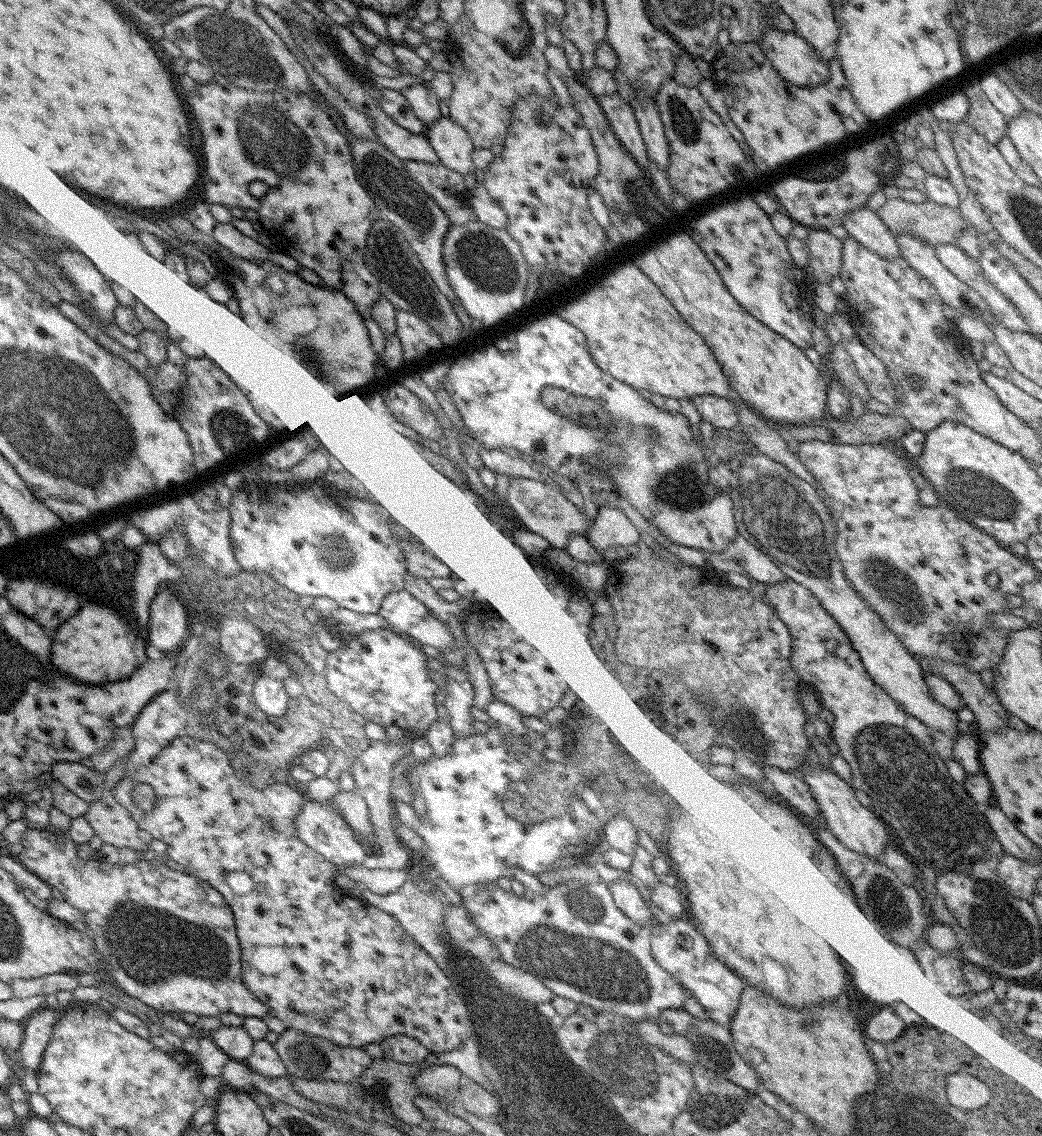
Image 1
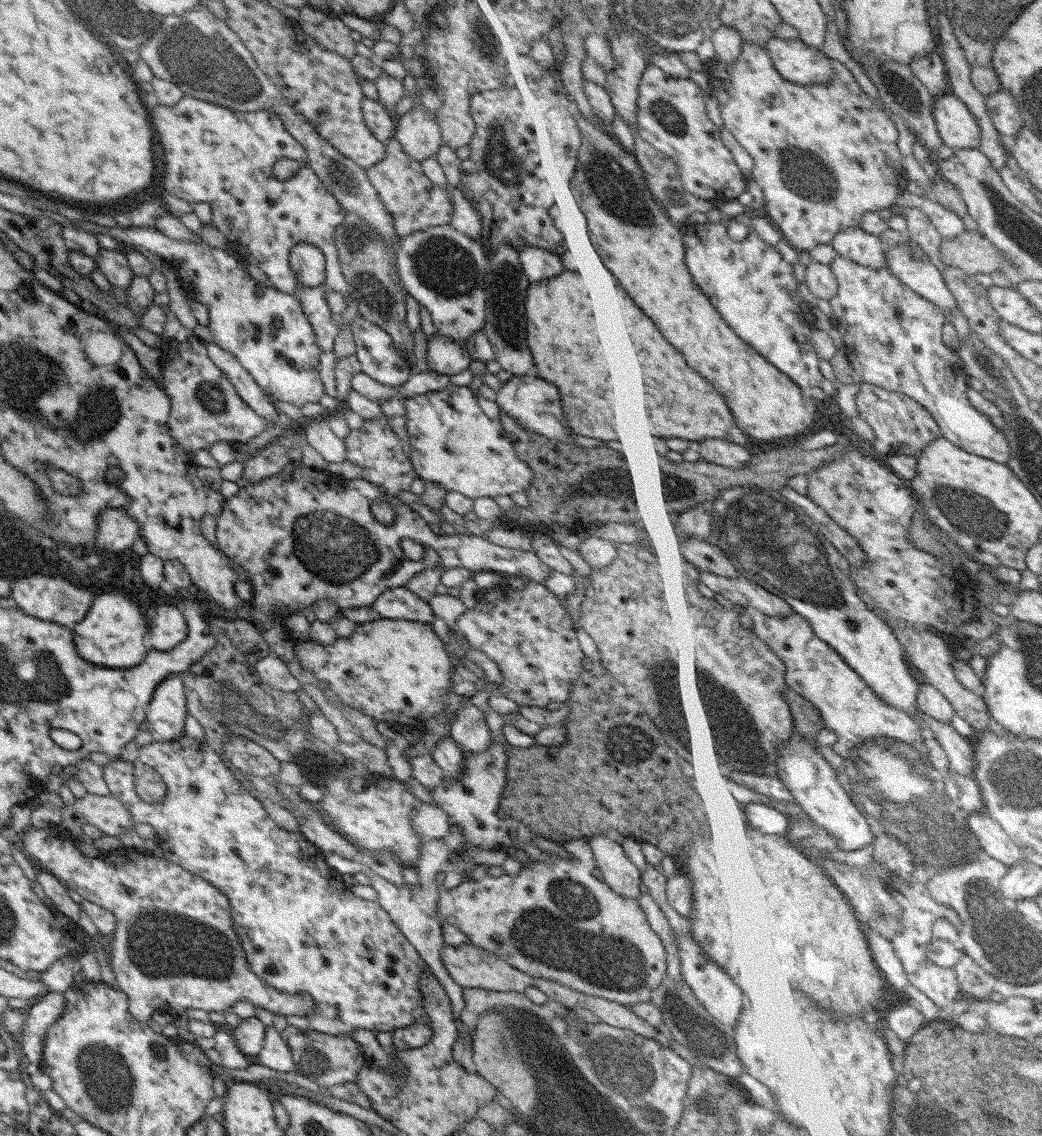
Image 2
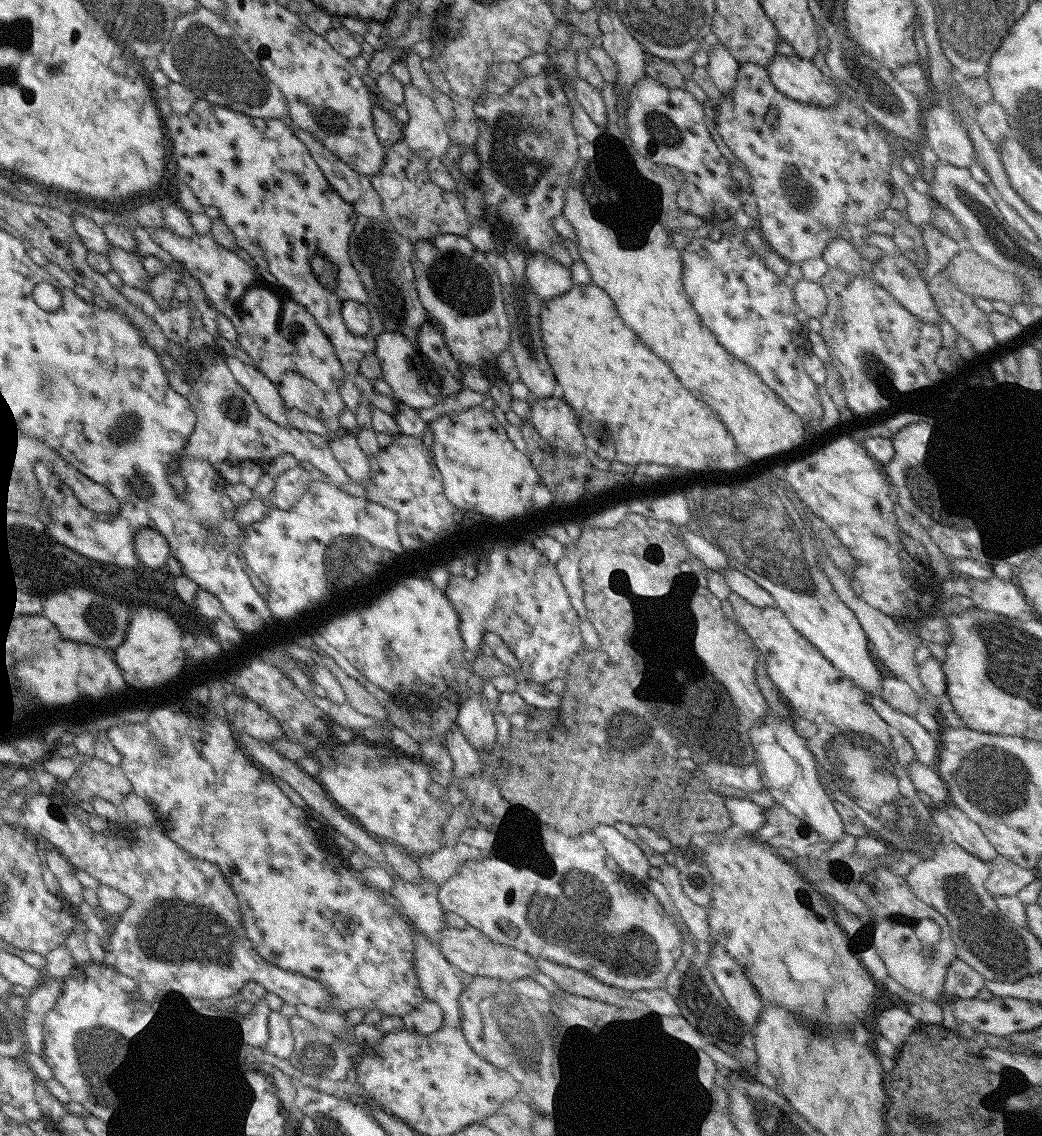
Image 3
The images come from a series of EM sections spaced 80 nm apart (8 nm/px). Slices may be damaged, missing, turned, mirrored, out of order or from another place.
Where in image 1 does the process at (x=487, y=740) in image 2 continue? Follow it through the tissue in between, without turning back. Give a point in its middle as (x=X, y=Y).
(x=461, y=698)

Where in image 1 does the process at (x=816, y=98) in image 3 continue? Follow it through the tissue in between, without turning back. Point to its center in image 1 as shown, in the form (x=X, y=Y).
(x=791, y=56)

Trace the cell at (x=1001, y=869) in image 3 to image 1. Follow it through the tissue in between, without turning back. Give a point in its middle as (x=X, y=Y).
(x=1023, y=878)

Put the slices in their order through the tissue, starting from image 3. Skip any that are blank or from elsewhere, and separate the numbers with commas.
3, 2, 1

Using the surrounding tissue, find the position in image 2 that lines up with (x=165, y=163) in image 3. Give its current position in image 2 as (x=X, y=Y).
(x=148, y=159)

